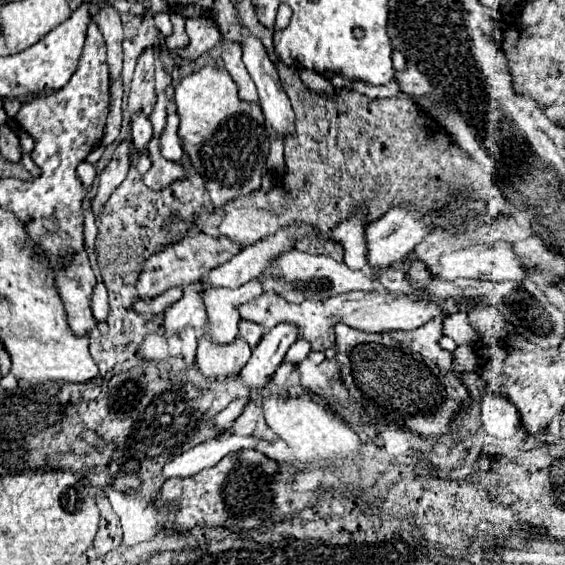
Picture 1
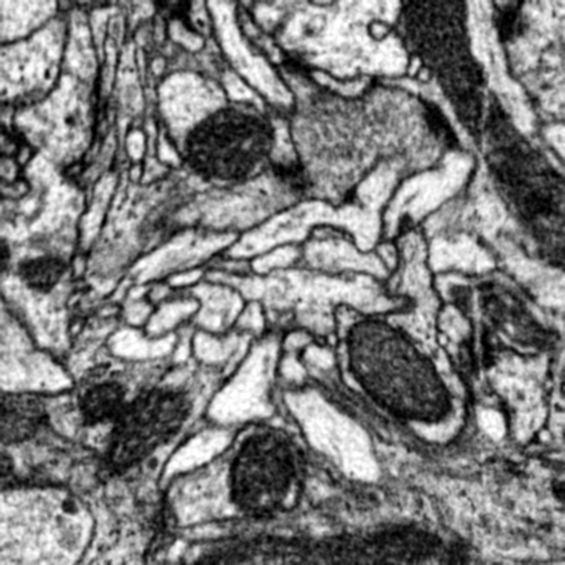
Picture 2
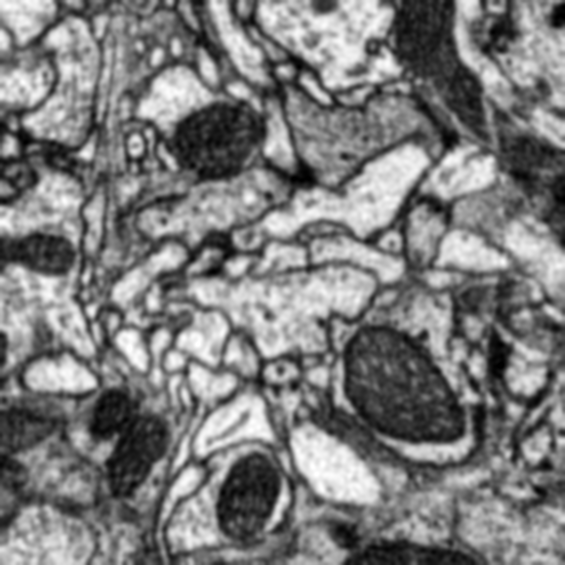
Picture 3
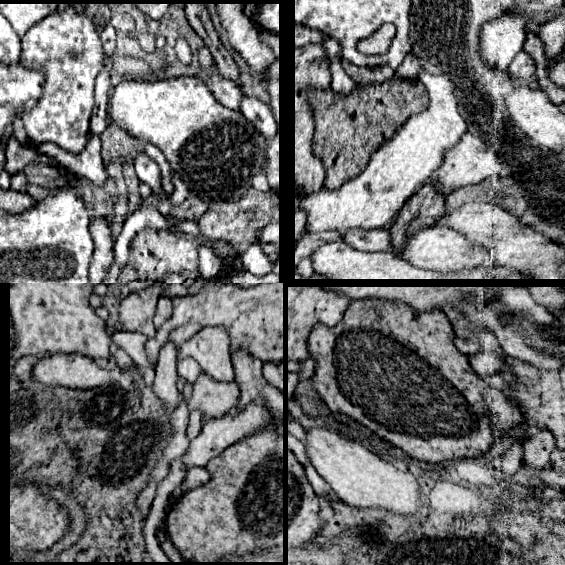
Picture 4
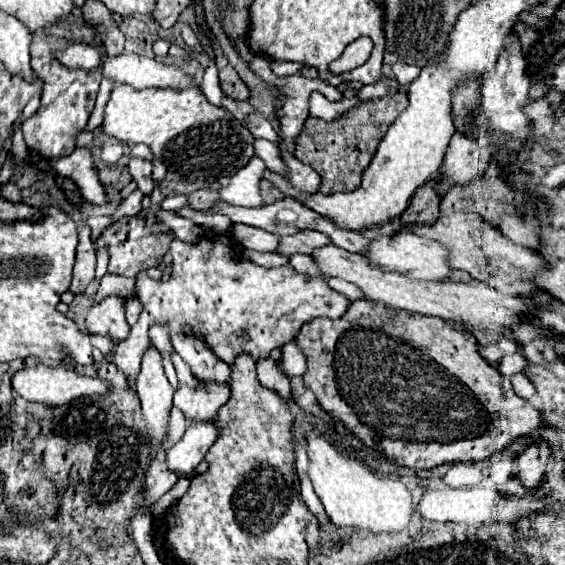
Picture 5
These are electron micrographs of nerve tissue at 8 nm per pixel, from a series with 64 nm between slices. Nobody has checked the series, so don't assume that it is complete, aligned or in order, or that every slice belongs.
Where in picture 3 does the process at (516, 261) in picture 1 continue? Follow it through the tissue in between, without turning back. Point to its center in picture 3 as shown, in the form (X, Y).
(463, 251)

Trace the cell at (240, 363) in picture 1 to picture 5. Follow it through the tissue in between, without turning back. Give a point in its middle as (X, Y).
(198, 405)

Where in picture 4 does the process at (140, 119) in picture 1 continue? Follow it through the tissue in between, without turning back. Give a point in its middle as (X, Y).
(147, 171)

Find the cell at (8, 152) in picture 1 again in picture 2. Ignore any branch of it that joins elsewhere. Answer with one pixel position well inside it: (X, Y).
(8, 170)

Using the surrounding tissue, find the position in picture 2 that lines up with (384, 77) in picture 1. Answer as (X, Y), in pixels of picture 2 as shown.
(400, 70)

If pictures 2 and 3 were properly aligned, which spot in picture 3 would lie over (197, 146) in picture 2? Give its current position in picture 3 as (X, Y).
(193, 140)

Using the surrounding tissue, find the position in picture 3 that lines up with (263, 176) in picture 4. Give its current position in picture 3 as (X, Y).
(260, 155)

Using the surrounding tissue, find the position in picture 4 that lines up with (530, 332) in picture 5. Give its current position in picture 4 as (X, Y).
(512, 329)

